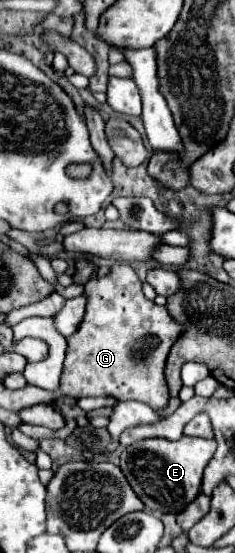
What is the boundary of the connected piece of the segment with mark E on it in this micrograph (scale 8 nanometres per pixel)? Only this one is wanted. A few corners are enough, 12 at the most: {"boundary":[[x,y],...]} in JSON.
{"boundary":[[214,438],[142,440],[120,468],[146,510],[200,494]]}

